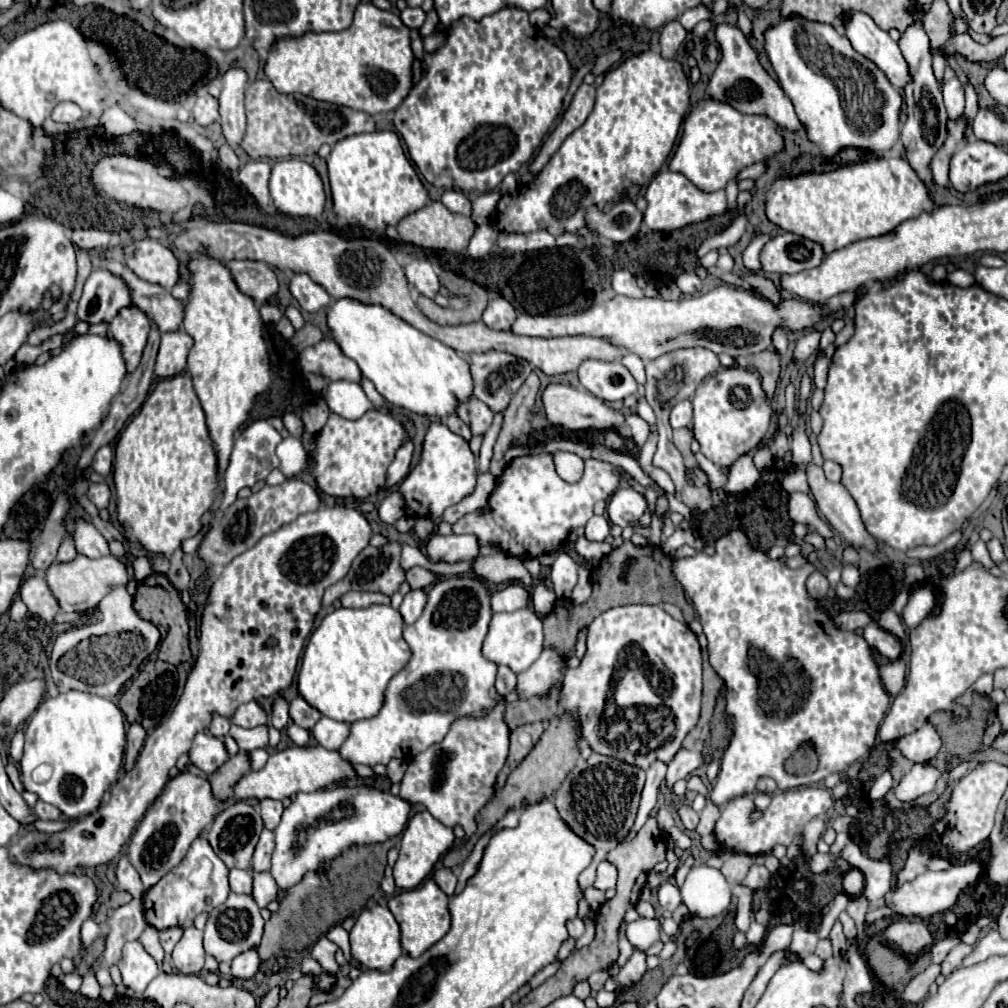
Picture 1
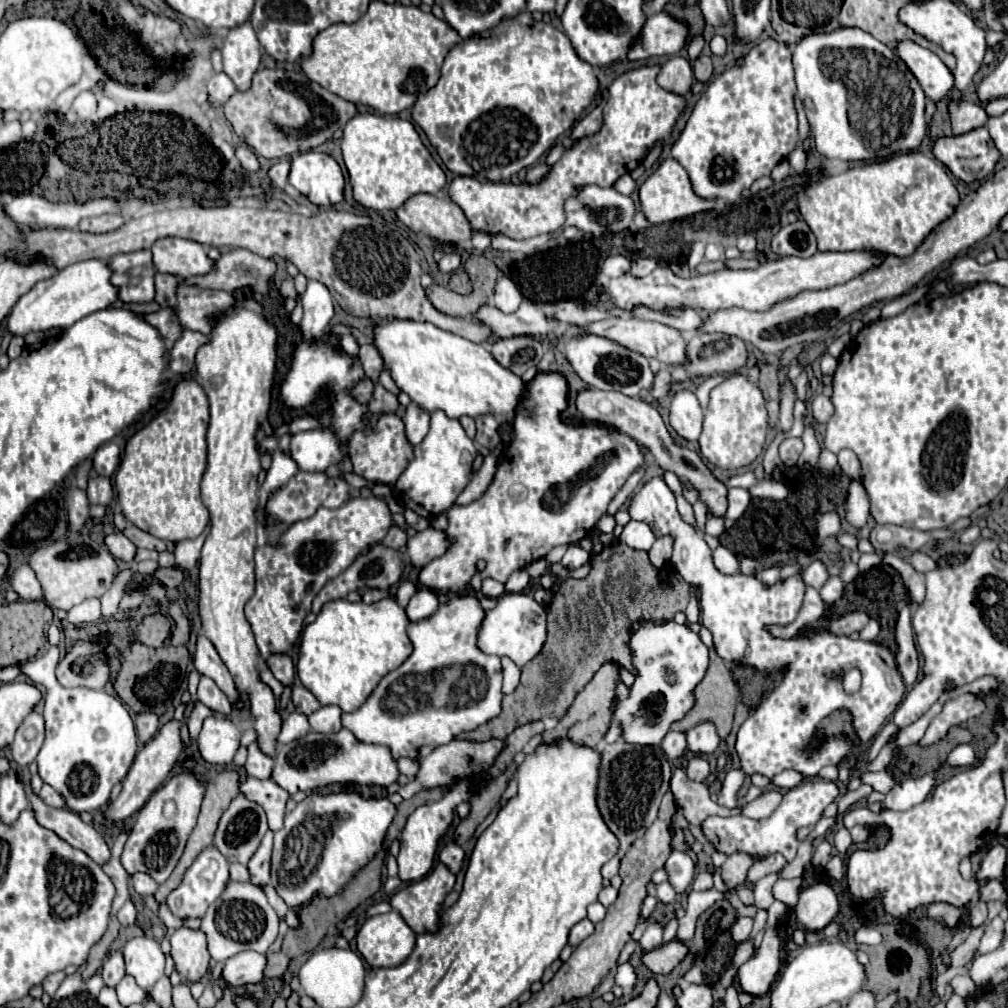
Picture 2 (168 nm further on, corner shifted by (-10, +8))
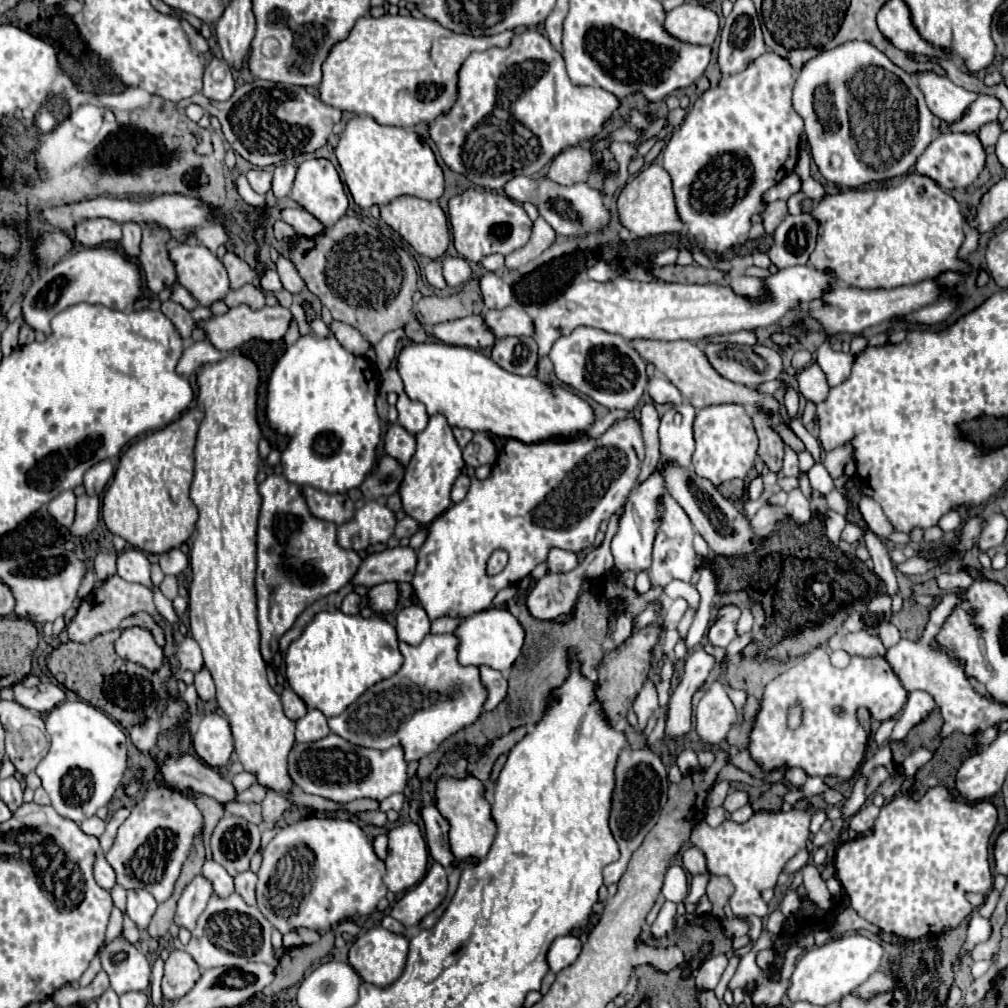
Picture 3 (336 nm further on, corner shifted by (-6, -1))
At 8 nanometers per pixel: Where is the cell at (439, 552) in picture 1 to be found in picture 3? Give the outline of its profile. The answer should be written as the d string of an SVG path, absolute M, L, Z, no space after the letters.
M386 548L380 554L366 556L352 576L352 586L376 586L382 582L410 582L414 576L416 552L406 548Z

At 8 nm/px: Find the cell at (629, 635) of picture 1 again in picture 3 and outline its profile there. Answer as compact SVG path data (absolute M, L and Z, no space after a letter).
M696 648L686 658L682 680L687 686L690 686L691 690L697 690L708 678L714 664L716 664L716 658L712 654L708 654L704 648Z

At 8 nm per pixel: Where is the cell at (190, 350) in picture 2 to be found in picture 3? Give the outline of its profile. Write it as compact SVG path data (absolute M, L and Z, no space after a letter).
M202 340L202 342L194 342L192 346L188 346L184 350L176 368L178 368L178 374L192 376L204 364L214 364L220 358L222 358L222 352L218 348L214 348L208 340Z

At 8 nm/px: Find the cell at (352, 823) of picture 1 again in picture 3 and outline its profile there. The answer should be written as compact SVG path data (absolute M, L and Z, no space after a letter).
M304 818L276 832L270 844L262 852L262 864L258 870L256 902L266 920L280 932L308 928L316 932L328 932L332 926L360 914L370 914L378 900L386 896L386 886L382 882L386 874L384 862L374 854L372 842L366 838L362 828L350 820L336 818Z

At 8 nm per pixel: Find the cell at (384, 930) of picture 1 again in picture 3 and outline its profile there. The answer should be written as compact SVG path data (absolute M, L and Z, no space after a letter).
M376 926L376 928L370 928L364 936L360 936L352 944L348 960L350 960L350 966L358 972L358 976L364 982L386 988L394 980L398 980L398 976L402 974L404 964L406 964L406 954L408 954L408 940L404 936L394 934L394 932L390 932L390 930L382 928L382 926Z

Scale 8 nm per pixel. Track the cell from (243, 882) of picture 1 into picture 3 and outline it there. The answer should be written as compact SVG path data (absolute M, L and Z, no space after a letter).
M214 860L204 862L202 876L212 882L214 894L218 898L226 898L226 896L230 896L234 892L234 878L220 864L214 864Z

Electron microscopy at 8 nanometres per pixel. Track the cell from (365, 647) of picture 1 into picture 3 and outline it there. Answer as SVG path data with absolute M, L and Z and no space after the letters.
M334 610L334 612L318 612L318 616L314 616L314 620L304 628L300 638L296 638L288 646L284 666L290 688L304 700L304 704L308 708L320 710L324 716L330 718L342 714L362 692L366 692L376 682L394 676L402 666L402 654L398 650L398 638L394 626L388 624L382 616L362 618Z

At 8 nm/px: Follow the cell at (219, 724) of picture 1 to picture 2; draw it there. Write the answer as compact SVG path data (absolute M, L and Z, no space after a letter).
M202 677L198 685L198 701L202 701L206 707L210 707L214 713L220 713L228 717L232 713L232 705L228 697L218 689L218 685L212 679Z

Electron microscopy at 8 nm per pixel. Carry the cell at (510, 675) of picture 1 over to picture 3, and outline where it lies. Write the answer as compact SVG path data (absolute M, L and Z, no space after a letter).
M480 668L480 680L488 692L484 710L494 710L506 696L506 678L502 676L502 672L494 672L492 668Z

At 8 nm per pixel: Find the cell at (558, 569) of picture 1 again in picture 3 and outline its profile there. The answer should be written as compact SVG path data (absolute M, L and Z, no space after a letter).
M550 548L548 558L546 558L548 570L550 572L570 572L578 566L578 558L570 550L560 550L560 548Z

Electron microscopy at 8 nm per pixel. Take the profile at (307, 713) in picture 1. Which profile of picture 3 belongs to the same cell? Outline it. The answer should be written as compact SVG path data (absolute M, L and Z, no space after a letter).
M284 688L284 692L280 694L280 698L282 698L282 704L284 704L284 714L290 720L298 720L298 718L302 718L306 714L304 702L290 688Z

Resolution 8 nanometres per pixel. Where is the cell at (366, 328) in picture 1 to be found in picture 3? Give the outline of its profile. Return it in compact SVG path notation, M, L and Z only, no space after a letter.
M442 342L410 344L398 356L398 372L402 376L406 394L412 400L422 402L430 416L444 414L450 426L468 428L472 432L490 432L500 438L514 438L524 444L534 444L534 442L544 442L558 436L574 436L574 434L586 432L596 420L592 406L578 394L558 384L540 380L536 376L518 376L518 374L506 372L490 356L466 346L448 346Z

